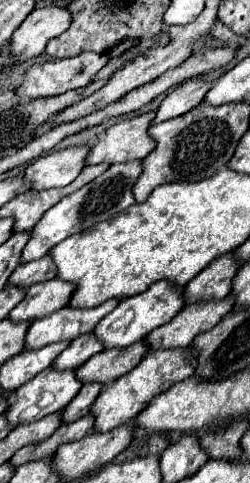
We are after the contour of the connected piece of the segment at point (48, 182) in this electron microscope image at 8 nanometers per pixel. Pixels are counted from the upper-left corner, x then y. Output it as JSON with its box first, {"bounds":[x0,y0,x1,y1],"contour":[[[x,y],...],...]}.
{"bounds":[22,148,86,190],"contour":[[[66,148],[30,162],[22,174],[24,180],[32,184],[32,190],[48,190],[68,186],[84,168],[86,148]]]}

